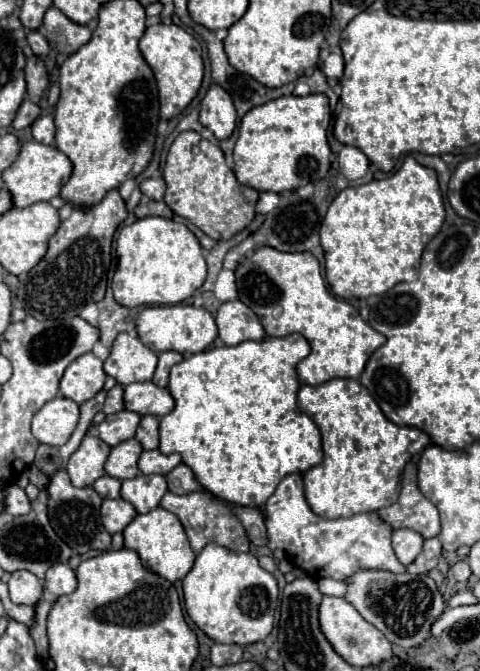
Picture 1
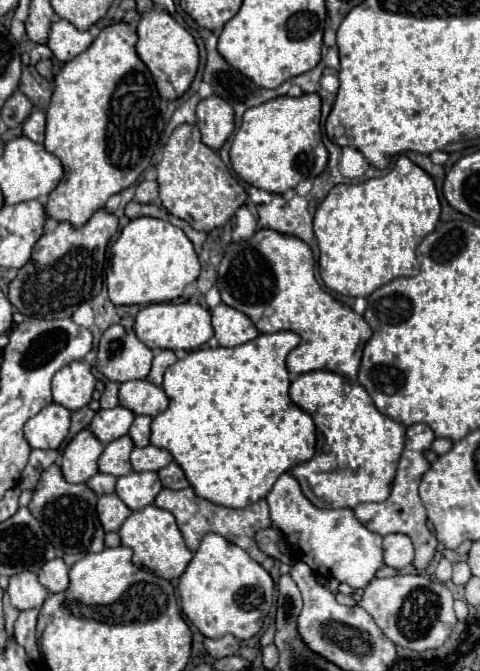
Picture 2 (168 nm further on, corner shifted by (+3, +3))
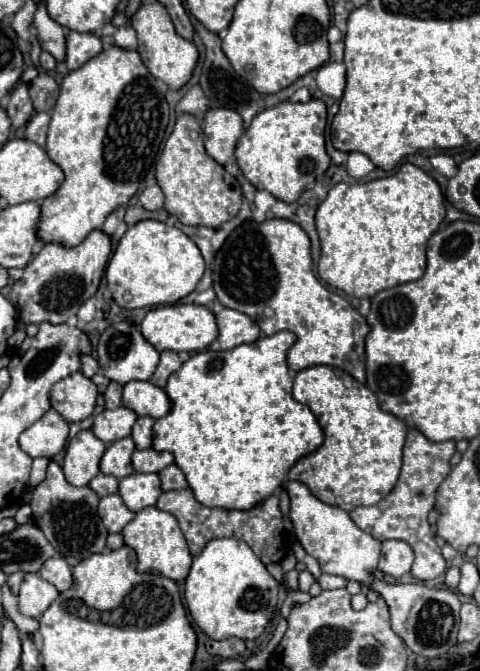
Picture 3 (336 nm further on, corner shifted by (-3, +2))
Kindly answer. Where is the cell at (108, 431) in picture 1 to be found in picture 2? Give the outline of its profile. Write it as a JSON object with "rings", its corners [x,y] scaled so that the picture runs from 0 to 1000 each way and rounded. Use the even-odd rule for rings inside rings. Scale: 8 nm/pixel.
{"rings":[[[238,607],[238,610],[221,610],[221,613],[208,610],[188,630],[188,642],[221,663],[221,660],[263,648],[275,627],[279,627],[279,615],[267,613],[263,607]]]}

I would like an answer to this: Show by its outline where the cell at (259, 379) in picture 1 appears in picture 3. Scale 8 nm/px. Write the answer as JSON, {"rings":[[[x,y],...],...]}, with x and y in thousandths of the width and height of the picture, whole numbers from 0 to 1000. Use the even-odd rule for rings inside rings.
{"rings":[[[575,495],[571,501],[546,501],[529,513],[500,513],[471,525],[421,522],[400,528],[400,534],[350,563],[346,587],[358,611],[321,629],[317,668],[363,677],[367,694],[388,706],[392,724],[417,751],[492,760],[529,757],[529,751],[542,751],[583,727],[596,703],[629,680],[663,671],[675,659],[675,644],[646,608],[608,590],[608,560],[596,528],[613,510],[617,501],[608,495]]]}

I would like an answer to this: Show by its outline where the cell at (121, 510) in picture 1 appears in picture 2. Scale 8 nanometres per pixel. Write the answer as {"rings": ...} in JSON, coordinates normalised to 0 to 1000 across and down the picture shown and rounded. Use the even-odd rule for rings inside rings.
{"rings":[[[213,738],[204,744],[204,770],[208,770],[208,779],[217,785],[217,791],[246,791],[250,782],[267,773],[271,768],[271,759],[254,750],[254,744],[246,738]]]}

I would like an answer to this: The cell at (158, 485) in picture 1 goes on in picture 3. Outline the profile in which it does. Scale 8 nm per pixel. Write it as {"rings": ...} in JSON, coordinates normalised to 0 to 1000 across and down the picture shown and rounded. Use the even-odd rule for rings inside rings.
{"rings":[[[271,706],[250,715],[250,739],[258,751],[288,763],[304,754],[321,754],[329,739],[338,736],[329,706]]]}

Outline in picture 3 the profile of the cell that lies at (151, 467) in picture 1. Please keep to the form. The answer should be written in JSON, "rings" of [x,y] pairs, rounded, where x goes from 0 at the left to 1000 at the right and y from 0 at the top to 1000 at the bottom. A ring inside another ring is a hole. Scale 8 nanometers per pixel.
{"rings":[[[308,668],[275,677],[275,694],[283,703],[333,703],[354,692],[363,692],[363,680],[354,674],[325,674],[321,668]]]}

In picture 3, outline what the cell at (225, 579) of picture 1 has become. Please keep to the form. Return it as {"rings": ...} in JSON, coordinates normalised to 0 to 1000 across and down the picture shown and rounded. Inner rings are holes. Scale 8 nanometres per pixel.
{"rings":[[[450,802],[404,832],[388,861],[383,888],[404,927],[433,951],[467,954],[492,948],[504,954],[533,954],[571,918],[579,867],[513,808],[492,802]]]}

